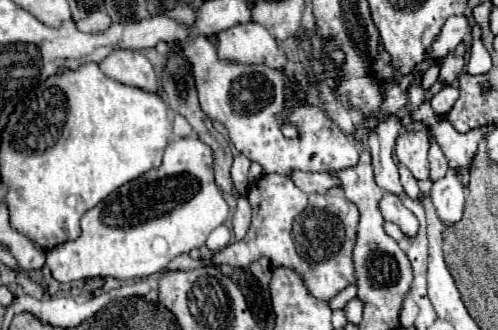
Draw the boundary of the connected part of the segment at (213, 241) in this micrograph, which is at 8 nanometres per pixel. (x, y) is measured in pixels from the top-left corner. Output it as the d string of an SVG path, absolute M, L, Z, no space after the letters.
M219 226L219 228L215 228L215 230L209 234L209 238L207 238L207 248L209 248L211 252L219 252L219 250L223 250L223 248L229 244L229 238L231 238L229 228L227 228L227 226Z

